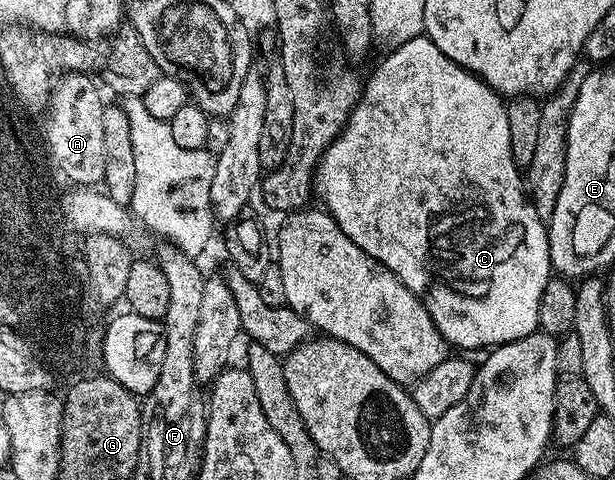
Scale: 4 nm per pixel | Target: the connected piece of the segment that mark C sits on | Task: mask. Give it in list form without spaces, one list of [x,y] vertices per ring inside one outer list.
[[[424,36],[420,38],[412,38],[407,40],[401,46],[394,47],[389,55],[378,64],[373,70],[373,75],[363,82],[363,89],[360,98],[357,99],[355,108],[349,113],[349,119],[345,125],[345,129],[341,131],[341,135],[328,146],[323,152],[321,162],[317,166],[315,175],[315,190],[325,203],[324,209],[332,218],[337,221],[339,228],[343,228],[343,232],[351,240],[355,240],[355,244],[359,244],[359,248],[363,248],[363,252],[367,252],[367,256],[377,258],[391,272],[395,272],[395,276],[399,276],[399,280],[403,280],[403,284],[407,284],[407,288],[411,288],[411,292],[417,298],[420,298],[423,305],[427,308],[427,312],[431,316],[431,320],[435,324],[435,328],[439,328],[441,335],[445,337],[450,347],[459,349],[461,352],[469,352],[465,350],[481,350],[501,346],[504,342],[514,342],[523,336],[534,333],[538,329],[537,317],[539,316],[539,300],[543,300],[543,288],[547,288],[551,277],[551,267],[549,264],[549,232],[546,223],[537,214],[537,210],[533,207],[530,195],[527,193],[526,187],[523,185],[522,171],[515,164],[515,160],[511,154],[511,124],[507,124],[507,112],[505,107],[506,99],[502,95],[497,94],[490,86],[485,83],[482,78],[476,78],[469,70],[464,70],[459,64],[455,64],[455,60],[451,60],[447,56],[443,56],[443,52],[439,52],[439,48],[435,48],[435,44],[430,38]]]

